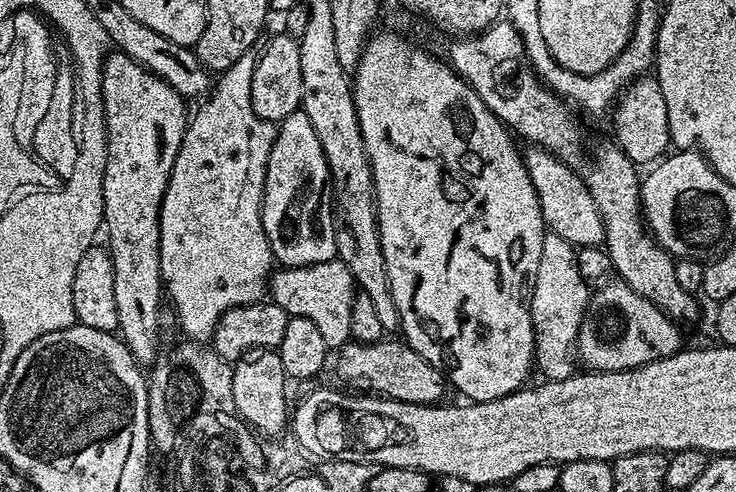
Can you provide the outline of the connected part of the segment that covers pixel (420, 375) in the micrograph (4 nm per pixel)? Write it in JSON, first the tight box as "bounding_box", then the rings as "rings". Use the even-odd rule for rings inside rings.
{"bounding_box":[336,338,446,406],"rings":[[[381,338],[376,344],[349,342],[339,349],[336,372],[349,384],[349,389],[360,394],[375,394],[381,398],[436,406],[441,403],[446,389],[446,377],[422,354],[418,354],[400,338]]]}

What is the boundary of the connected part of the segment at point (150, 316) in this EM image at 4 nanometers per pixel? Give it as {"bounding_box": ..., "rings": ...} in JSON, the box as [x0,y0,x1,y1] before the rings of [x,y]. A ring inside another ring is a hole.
{"bounding_box":[102,50,190,366],"rings":[[[119,50],[113,51],[107,57],[106,67],[104,70],[104,85],[102,86],[102,94],[104,95],[104,113],[106,114],[106,130],[108,131],[108,157],[106,158],[106,174],[104,175],[104,223],[103,227],[106,229],[106,236],[108,232],[108,241],[106,241],[106,247],[109,252],[112,253],[112,261],[114,262],[114,299],[116,305],[118,306],[118,332],[122,337],[124,345],[130,350],[130,354],[136,363],[141,366],[151,366],[157,363],[158,357],[156,356],[160,352],[160,296],[162,300],[162,293],[164,292],[164,280],[160,276],[160,211],[162,210],[162,198],[166,194],[166,186],[170,182],[170,170],[174,170],[174,158],[178,158],[178,150],[182,146],[182,138],[184,137],[184,132],[188,128],[188,122],[190,119],[190,108],[187,108],[185,97],[178,94],[178,90],[174,90],[174,86],[170,86],[167,82],[164,81],[163,76],[156,76],[150,70],[143,68],[138,62],[134,62],[130,57],[126,55],[125,52]]]}

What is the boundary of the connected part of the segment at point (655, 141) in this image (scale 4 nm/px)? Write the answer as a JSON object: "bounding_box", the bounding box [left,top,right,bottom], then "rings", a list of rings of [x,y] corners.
{"bounding_box":[611,74,672,165],"rings":[[[645,74],[633,80],[620,93],[611,116],[612,128],[616,131],[614,142],[633,164],[655,165],[669,151],[672,139],[670,118],[666,118],[666,98],[662,98],[662,86],[658,86],[658,82],[651,75]]]}

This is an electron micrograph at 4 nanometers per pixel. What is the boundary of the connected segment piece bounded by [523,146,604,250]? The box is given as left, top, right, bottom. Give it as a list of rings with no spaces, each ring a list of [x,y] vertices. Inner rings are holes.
[[[532,146],[527,150],[529,152],[523,153],[524,165],[538,194],[545,229],[558,234],[558,238],[566,238],[566,242],[580,250],[592,248],[595,244],[603,245],[604,223],[598,214],[598,206],[594,206],[594,198],[590,198],[590,190],[586,190],[578,173],[567,168],[556,156],[551,156],[545,148]]]

